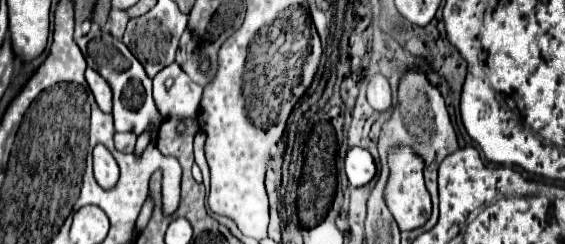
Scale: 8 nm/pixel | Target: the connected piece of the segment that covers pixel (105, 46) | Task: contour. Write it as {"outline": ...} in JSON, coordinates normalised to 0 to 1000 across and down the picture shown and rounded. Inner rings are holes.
{"outline":[[[149,143],[135,176],[145,201],[156,275],[173,291],[198,357],[198,471],[205,541],[234,537],[251,553],[255,537],[276,537],[287,504],[287,471],[280,463],[269,406],[269,332],[255,299],[255,275],[244,258],[244,242],[227,209],[227,193],[216,168],[188,160],[184,143]]]}

